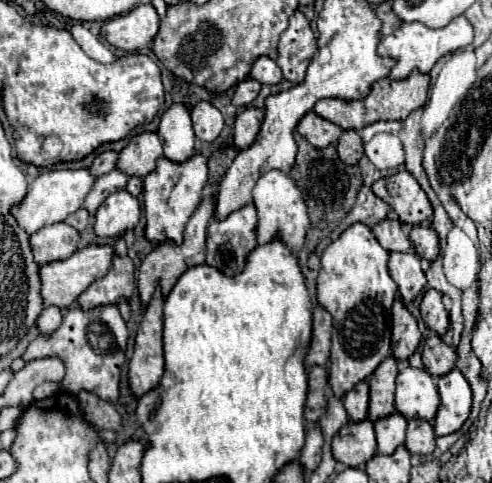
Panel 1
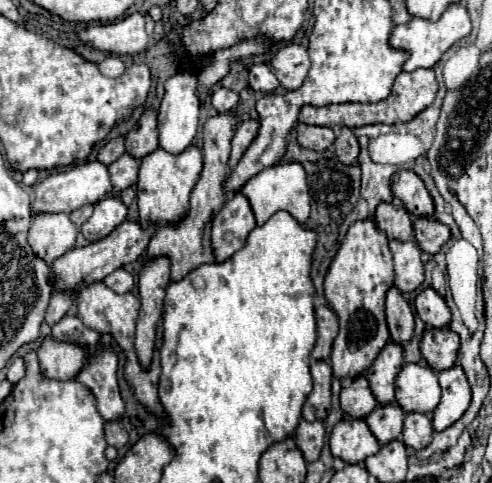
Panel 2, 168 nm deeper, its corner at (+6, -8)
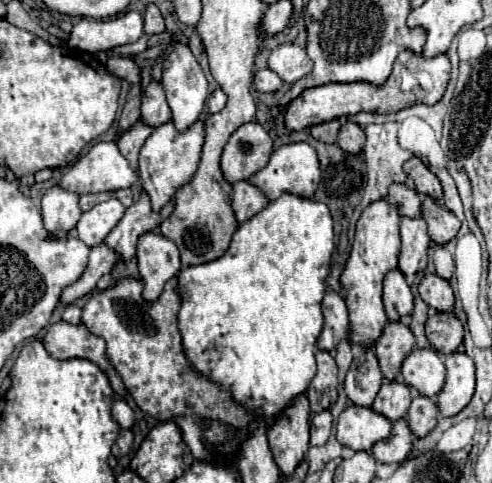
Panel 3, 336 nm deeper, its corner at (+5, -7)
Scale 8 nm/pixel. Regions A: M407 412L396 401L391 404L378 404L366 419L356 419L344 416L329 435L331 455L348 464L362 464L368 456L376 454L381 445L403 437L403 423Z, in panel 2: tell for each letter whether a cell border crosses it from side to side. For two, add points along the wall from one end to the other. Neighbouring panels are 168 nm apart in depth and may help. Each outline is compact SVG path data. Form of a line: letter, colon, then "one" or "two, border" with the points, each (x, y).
A: two, border (365, 419), (364, 421), (369, 430), (381, 444)

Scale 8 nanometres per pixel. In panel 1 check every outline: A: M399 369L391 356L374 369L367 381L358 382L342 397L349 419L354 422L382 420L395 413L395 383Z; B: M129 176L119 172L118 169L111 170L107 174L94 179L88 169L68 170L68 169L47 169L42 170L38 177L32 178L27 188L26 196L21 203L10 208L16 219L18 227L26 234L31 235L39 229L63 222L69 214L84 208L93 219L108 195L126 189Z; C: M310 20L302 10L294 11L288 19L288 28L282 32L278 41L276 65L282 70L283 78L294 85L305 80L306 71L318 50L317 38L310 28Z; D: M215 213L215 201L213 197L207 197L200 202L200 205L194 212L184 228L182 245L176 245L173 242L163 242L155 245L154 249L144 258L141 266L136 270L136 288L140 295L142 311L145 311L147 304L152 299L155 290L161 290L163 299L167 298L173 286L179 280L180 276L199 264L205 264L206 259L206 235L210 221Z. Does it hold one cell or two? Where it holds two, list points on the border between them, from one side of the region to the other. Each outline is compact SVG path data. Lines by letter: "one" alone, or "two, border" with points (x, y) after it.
A: two, border (367, 381), (368, 400), (367, 418)
B: two, border (95, 179), (81, 202), (81, 207)
C: one
D: one

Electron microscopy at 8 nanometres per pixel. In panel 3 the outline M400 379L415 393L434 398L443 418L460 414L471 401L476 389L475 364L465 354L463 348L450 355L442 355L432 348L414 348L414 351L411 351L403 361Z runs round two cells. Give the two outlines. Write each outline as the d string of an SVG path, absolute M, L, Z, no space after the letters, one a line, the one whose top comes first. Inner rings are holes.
M414 348L404 359L400 379L423 397L440 393L446 376L443 355L432 348Z
M463 348L443 355L443 360L446 367L445 382L440 393L434 396L434 401L440 416L449 418L460 414L475 394L476 370L474 361L465 354Z

